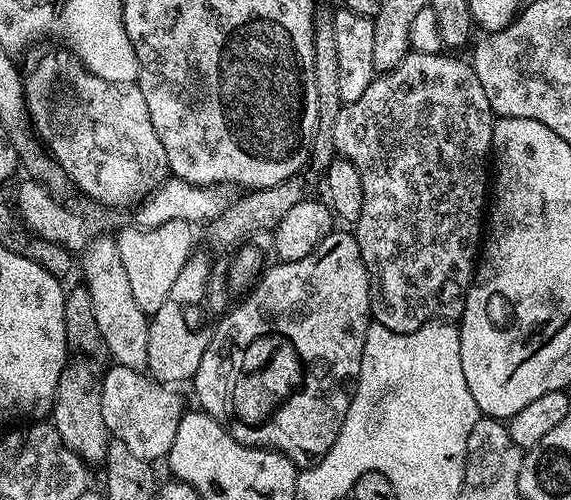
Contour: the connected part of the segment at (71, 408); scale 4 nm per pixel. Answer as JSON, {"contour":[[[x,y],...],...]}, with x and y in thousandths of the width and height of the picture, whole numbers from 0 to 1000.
{"contour":[[[140,720],[147,722],[124,724],[123,736],[105,762],[105,780],[95,804],[95,848],[117,892],[147,922],[182,926],[189,920],[189,898],[200,880],[180,822],[182,766],[177,748],[168,748],[168,730],[161,724],[166,720]]]}

